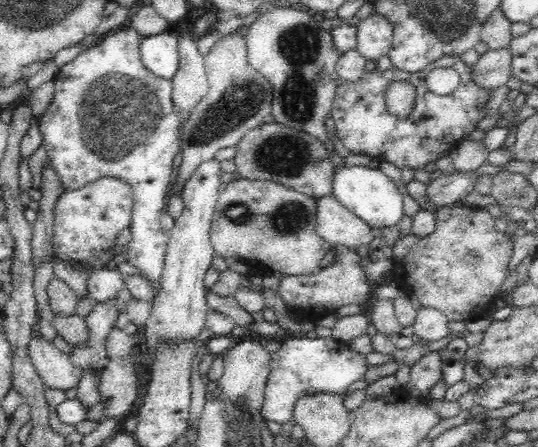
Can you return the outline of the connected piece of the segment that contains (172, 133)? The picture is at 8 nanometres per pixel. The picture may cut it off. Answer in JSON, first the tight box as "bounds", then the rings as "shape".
{"bounds":[37,27,181,295],"shape":[[[132,27],[112,29],[106,32],[106,34],[102,36],[102,39],[99,39],[96,44],[88,46],[72,61],[62,65],[62,67],[55,72],[55,76],[53,77],[55,88],[52,101],[37,123],[43,135],[43,145],[46,149],[46,163],[52,165],[53,169],[58,173],[60,182],[62,182],[62,186],[64,186],[65,190],[78,189],[83,185],[88,185],[88,183],[96,181],[96,179],[100,179],[100,177],[119,177],[121,180],[131,185],[133,188],[135,210],[130,217],[130,225],[128,225],[131,231],[131,239],[126,243],[126,251],[124,252],[127,253],[128,263],[141,270],[140,275],[150,281],[157,295],[169,240],[168,231],[164,231],[160,224],[160,213],[162,213],[162,209],[164,209],[164,205],[166,205],[168,187],[170,187],[170,183],[172,183],[174,158],[178,152],[181,151],[179,136],[181,132],[181,121],[177,112],[173,109],[172,80],[162,79],[144,67],[142,58],[140,57],[140,41],[142,41],[142,36]]]}

